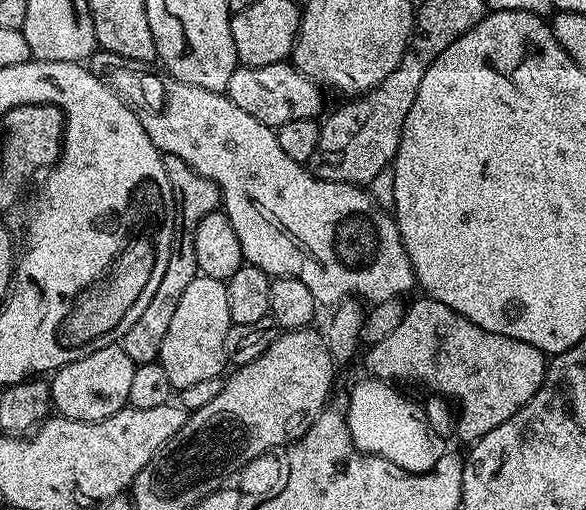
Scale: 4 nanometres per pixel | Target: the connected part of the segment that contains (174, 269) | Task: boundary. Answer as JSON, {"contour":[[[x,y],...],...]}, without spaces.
{"contour":[[[165,154],[162,157],[164,174],[168,178],[170,188],[174,191],[173,207],[176,209],[176,219],[173,221],[173,240],[168,266],[165,267],[164,278],[157,287],[151,302],[144,308],[144,314],[127,324],[125,332],[120,337],[120,347],[128,358],[132,358],[135,366],[153,364],[158,360],[160,346],[164,342],[164,334],[168,334],[168,326],[172,322],[172,314],[176,314],[176,306],[180,302],[180,294],[184,294],[184,286],[196,279],[200,273],[196,266],[196,246],[194,231],[209,212],[219,211],[220,197],[218,188],[210,180],[205,180],[199,172],[194,172],[184,162],[184,158],[176,158],[176,154]]]}

